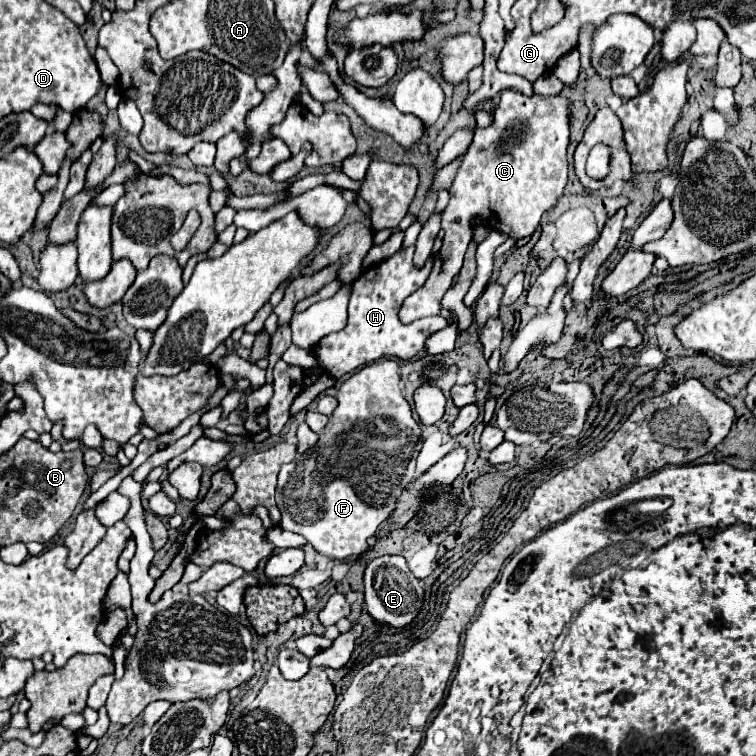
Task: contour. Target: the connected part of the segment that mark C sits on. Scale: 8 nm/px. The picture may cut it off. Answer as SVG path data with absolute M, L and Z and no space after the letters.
M506 89L500 95L498 109L494 111L496 121L490 127L476 129L474 131L474 141L466 153L466 159L456 173L456 179L450 187L450 203L442 213L442 231L444 231L444 247L438 253L438 267L432 269L432 275L420 291L412 293L402 309L400 309L400 321L402 323L412 323L422 317L438 315L440 313L440 301L444 293L450 289L450 283L454 275L460 273L462 269L462 259L470 243L472 235L472 219L482 219L486 225L492 229L500 229L512 239L526 239L534 233L538 227L542 215L546 209L554 207L556 199L562 195L566 181L568 181L568 159L566 159L566 149L570 143L570 119L572 119L574 105L570 99L556 95L556 97L544 97L544 95L532 95L526 97L520 91Z

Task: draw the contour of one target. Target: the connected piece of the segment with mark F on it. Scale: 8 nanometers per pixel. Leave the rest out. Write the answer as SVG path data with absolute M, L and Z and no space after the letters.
M390 359L365 365L360 371L350 375L338 389L336 399L338 407L332 413L326 431L322 431L318 445L312 447L312 451L298 455L298 459L280 469L276 503L282 513L282 529L304 535L320 555L342 561L352 555L362 555L368 549L368 539L396 507L396 499L406 487L402 485L400 463L408 463L410 457L414 457L410 453L410 433L398 431L404 431L400 423L414 423L414 417L400 389L398 363Z

